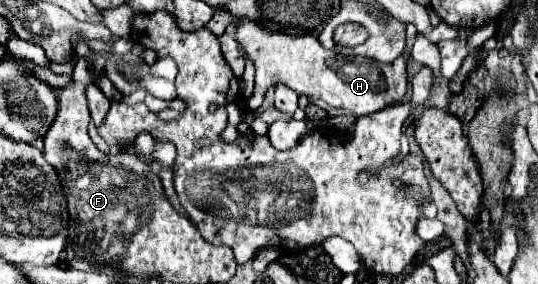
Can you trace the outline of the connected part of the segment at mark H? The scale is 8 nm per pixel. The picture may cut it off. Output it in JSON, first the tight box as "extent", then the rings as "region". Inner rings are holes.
{"extent":[234,18,412,116],"region":[[[236,18],[234,38],[244,54],[254,62],[255,86],[252,98],[247,99],[250,112],[256,111],[263,103],[266,88],[274,84],[286,84],[298,96],[308,96],[312,100],[322,100],[334,108],[352,110],[356,116],[378,112],[390,106],[404,94],[406,82],[400,82],[400,66],[406,66],[410,58],[412,44],[406,42],[404,52],[390,64],[378,64],[364,56],[344,56],[340,52],[330,52],[322,48],[316,36],[292,36],[282,32],[268,32],[260,22]],[[402,86],[402,92],[400,92]]]}

